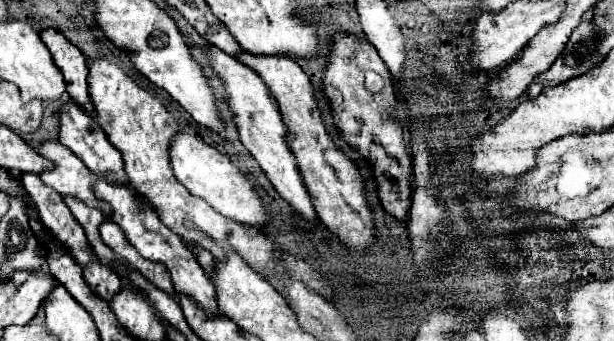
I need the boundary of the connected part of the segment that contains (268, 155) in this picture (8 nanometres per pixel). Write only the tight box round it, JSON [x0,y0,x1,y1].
[207,45,317,221]

